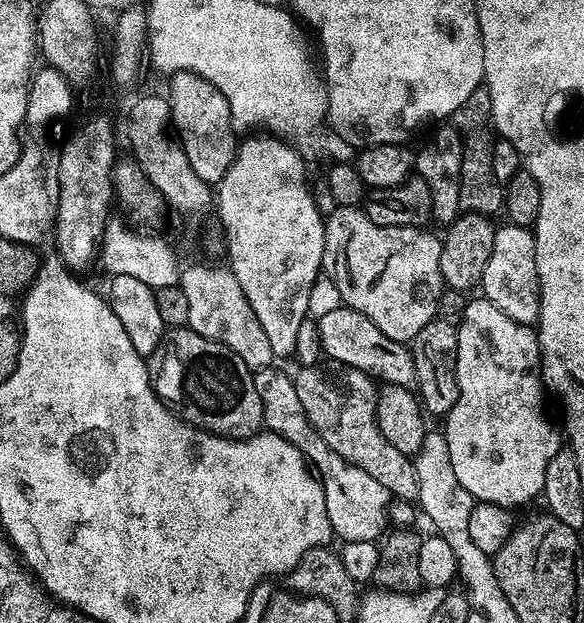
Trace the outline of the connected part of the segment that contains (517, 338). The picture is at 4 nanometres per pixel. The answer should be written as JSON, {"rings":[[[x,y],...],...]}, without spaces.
{"rings":[[[485,298],[477,299],[467,302],[466,309],[462,312],[462,320],[459,319],[457,321],[458,357],[456,358],[456,382],[458,383],[458,397],[456,398],[456,406],[452,406],[452,410],[447,412],[444,417],[444,423],[446,423],[444,433],[448,442],[452,471],[456,474],[456,481],[459,486],[463,487],[468,494],[474,496],[475,501],[484,504],[499,504],[502,508],[514,510],[517,509],[517,504],[526,504],[529,500],[539,499],[542,496],[544,474],[548,470],[548,462],[552,462],[552,458],[556,458],[556,454],[563,447],[564,440],[560,435],[559,429],[557,432],[554,429],[553,422],[546,417],[546,400],[542,397],[542,392],[544,393],[542,348],[538,344],[537,331],[529,324],[521,324],[512,318],[508,318],[508,314],[504,314],[504,310],[497,308],[492,301]]]}

